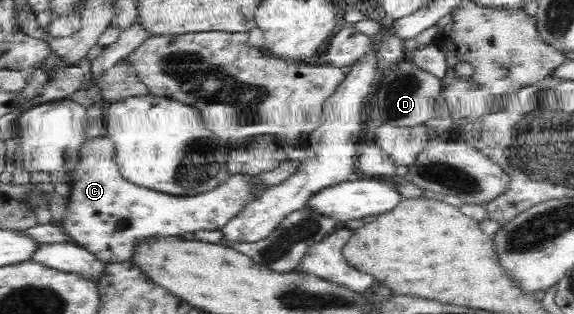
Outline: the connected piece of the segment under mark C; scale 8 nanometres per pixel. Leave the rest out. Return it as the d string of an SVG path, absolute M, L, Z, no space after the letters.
M107 137L85 141L79 151L79 162L71 170L72 176L63 228L73 242L92 252L99 260L107 263L120 263L131 260L137 246L144 240L165 237L181 237L187 232L197 230L222 230L222 228L243 210L246 204L259 196L260 185L256 176L230 173L221 184L197 196L171 196L169 193L157 192L125 180L114 161L114 145Z

